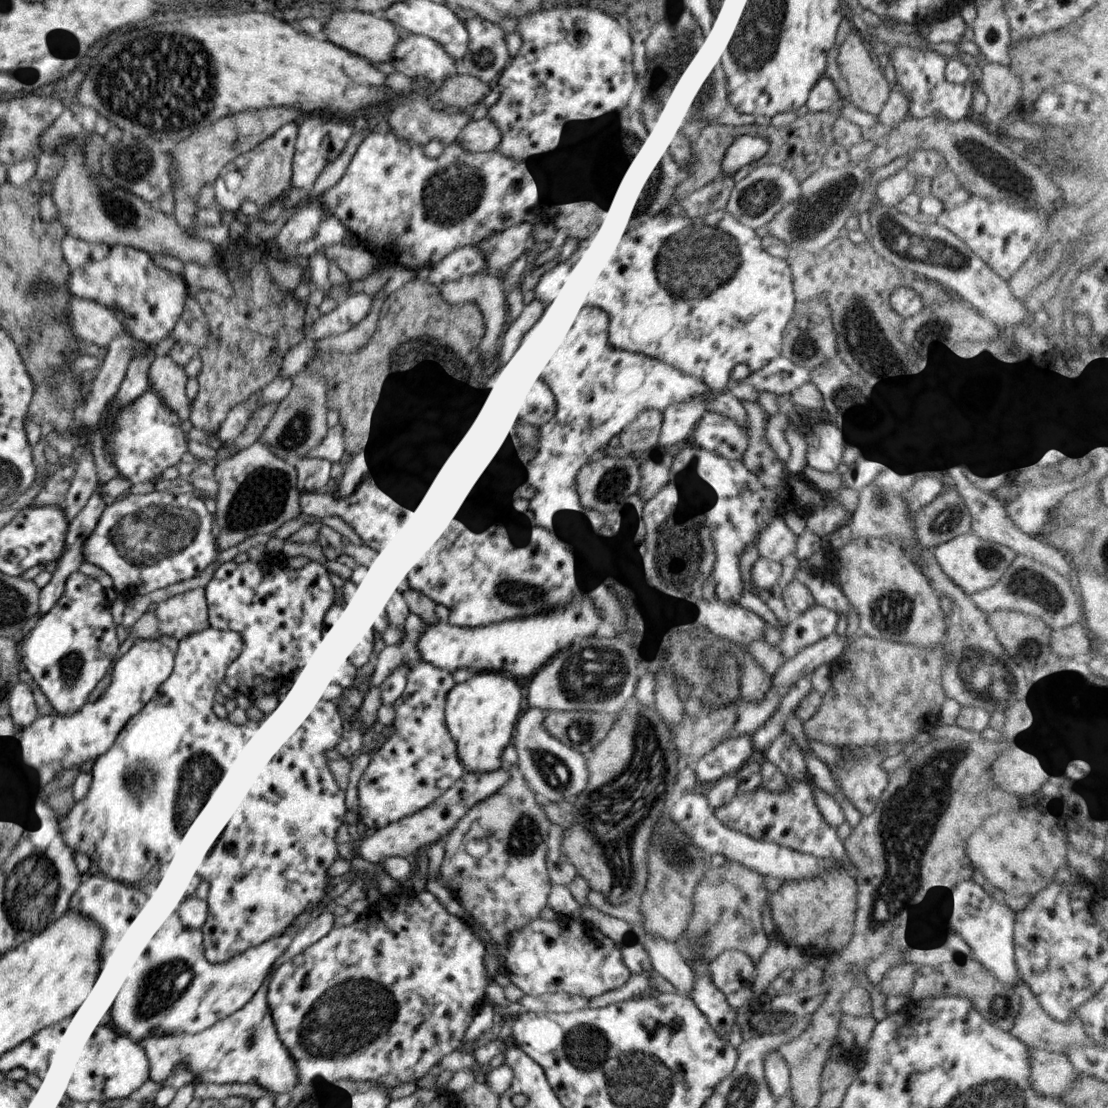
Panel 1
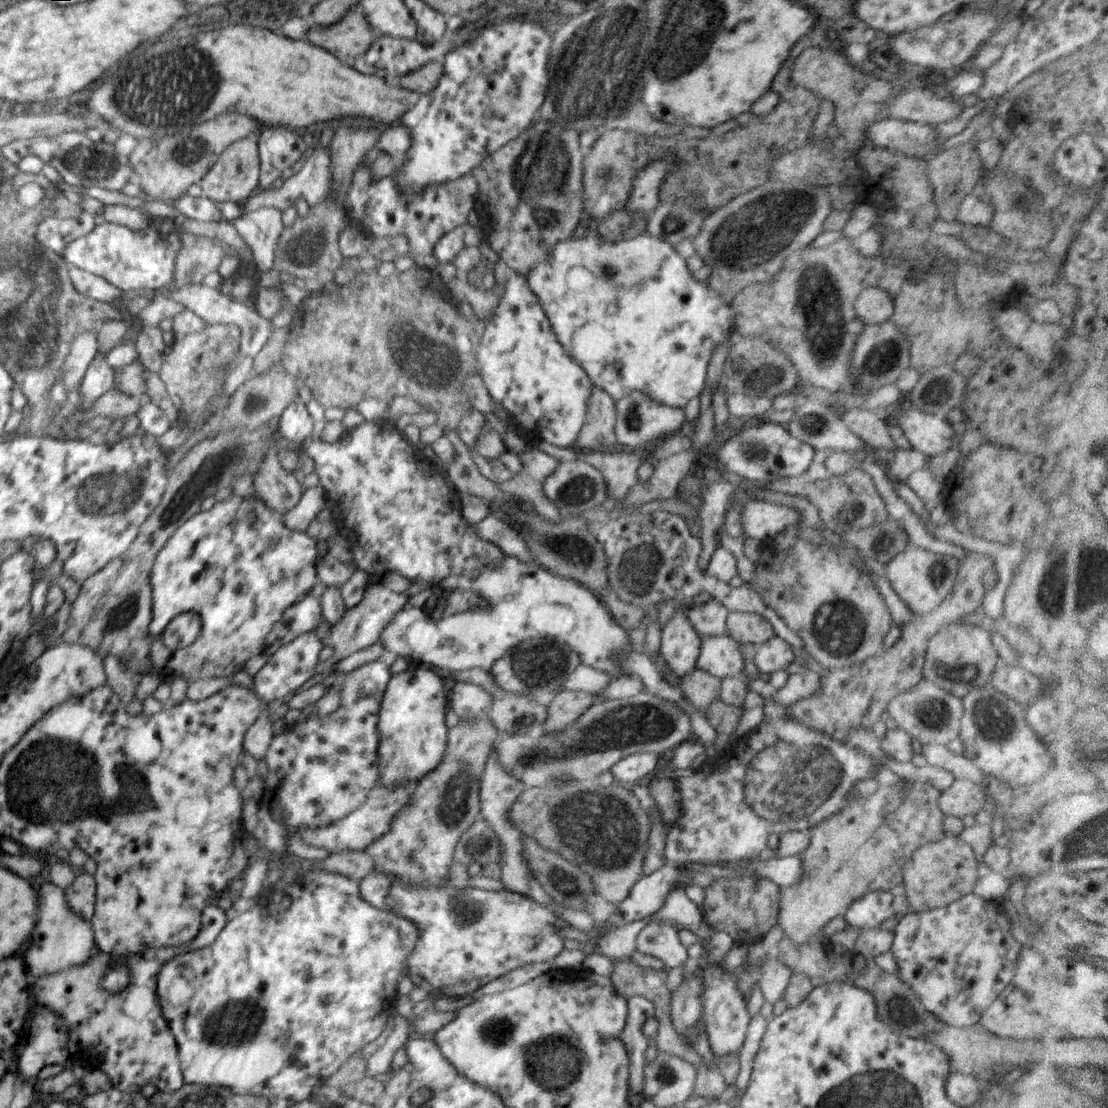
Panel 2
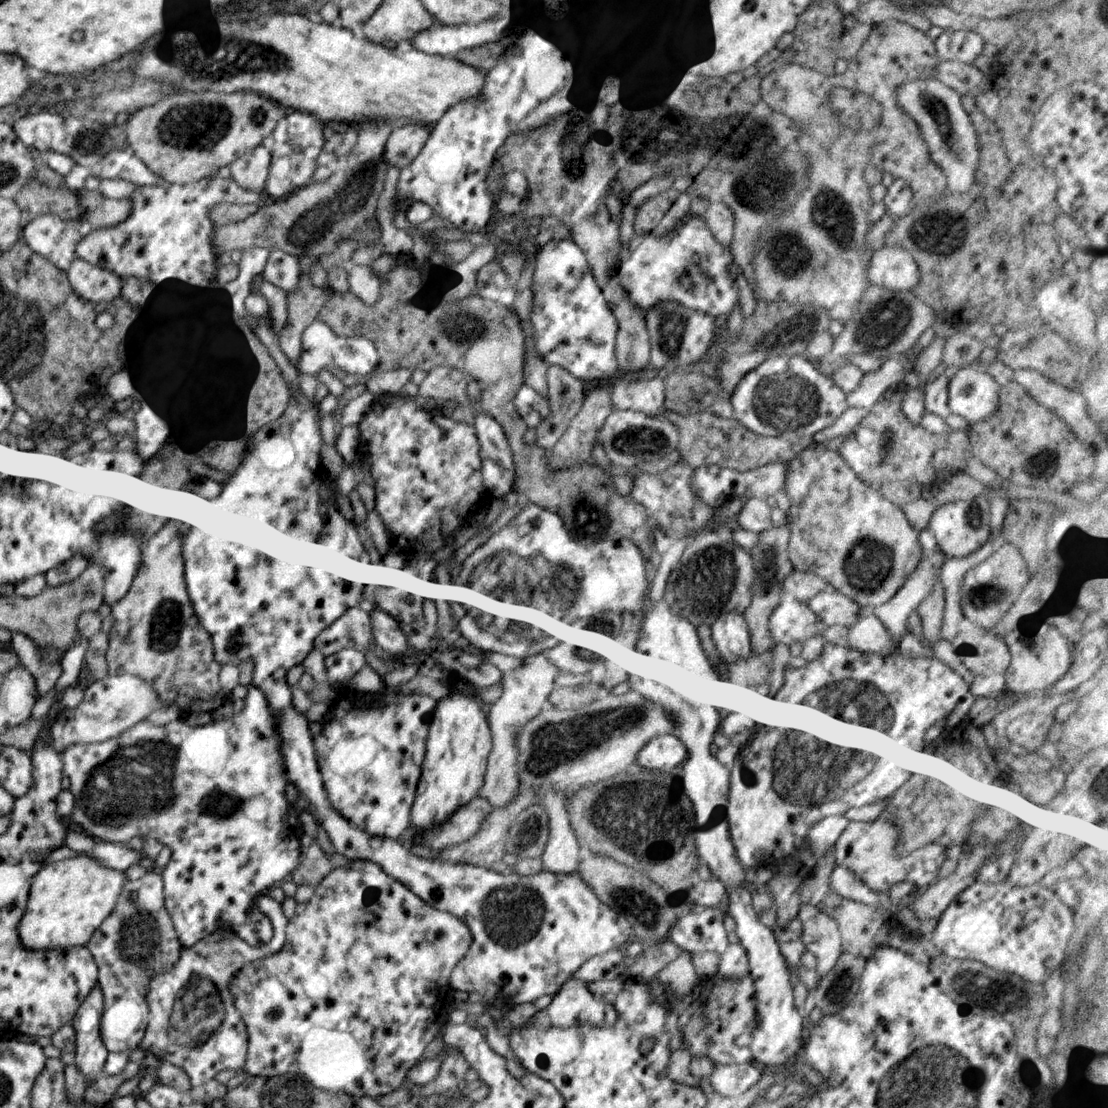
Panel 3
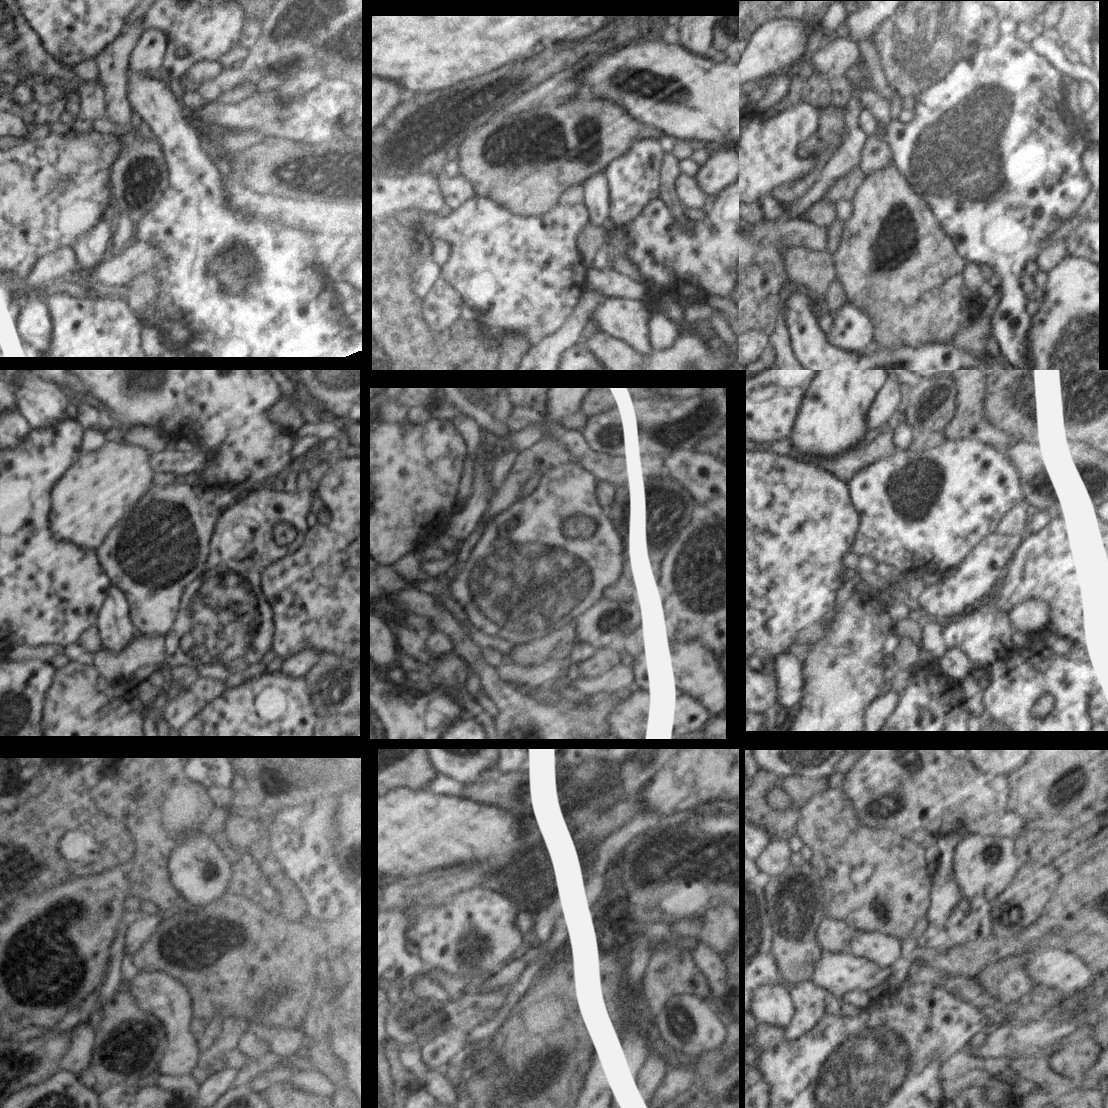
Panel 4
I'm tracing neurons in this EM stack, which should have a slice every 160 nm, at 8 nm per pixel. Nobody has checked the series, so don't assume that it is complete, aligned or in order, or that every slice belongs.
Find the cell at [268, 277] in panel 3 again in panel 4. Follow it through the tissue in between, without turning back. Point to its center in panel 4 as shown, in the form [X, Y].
[541, 363]

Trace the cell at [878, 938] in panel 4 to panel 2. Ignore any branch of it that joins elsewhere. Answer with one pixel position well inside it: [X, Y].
[778, 655]

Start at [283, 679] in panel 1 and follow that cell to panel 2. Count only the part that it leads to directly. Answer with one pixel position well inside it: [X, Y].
[233, 559]

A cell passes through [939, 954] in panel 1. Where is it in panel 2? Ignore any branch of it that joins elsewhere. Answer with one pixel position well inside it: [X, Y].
[872, 943]

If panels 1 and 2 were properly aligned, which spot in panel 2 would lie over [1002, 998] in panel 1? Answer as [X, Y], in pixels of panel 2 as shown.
[898, 1000]

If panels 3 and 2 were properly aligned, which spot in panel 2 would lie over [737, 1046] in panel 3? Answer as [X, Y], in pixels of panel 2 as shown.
[686, 1054]

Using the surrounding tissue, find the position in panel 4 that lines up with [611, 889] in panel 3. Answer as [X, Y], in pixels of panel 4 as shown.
[1009, 462]

